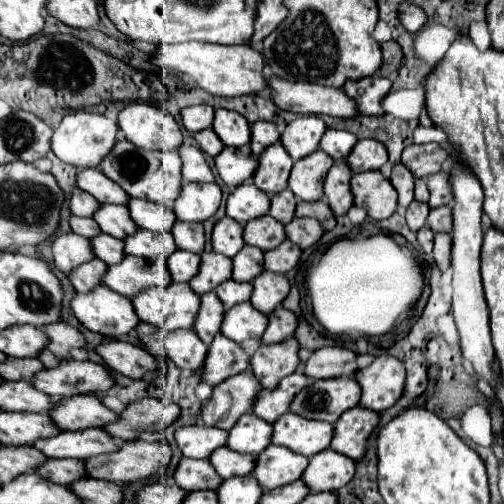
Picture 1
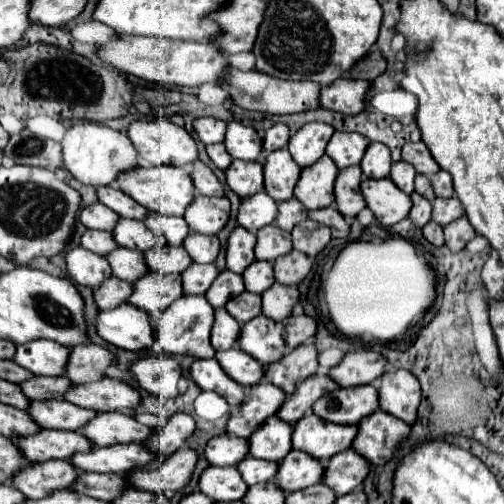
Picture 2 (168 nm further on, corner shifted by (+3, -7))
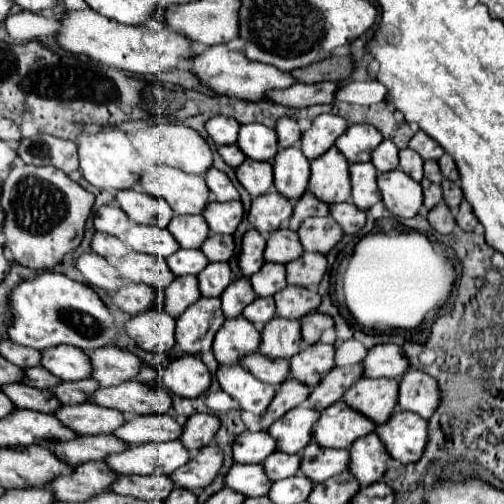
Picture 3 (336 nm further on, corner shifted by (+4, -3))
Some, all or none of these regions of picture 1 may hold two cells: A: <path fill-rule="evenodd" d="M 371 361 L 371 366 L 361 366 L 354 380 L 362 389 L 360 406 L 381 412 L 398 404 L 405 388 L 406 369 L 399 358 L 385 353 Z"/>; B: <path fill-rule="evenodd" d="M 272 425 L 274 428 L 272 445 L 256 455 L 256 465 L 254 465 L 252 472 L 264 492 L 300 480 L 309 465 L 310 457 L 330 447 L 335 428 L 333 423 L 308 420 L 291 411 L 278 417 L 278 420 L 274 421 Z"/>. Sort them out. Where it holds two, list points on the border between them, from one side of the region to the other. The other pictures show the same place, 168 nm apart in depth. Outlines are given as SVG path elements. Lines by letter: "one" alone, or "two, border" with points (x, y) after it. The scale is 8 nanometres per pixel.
A: one
B: two, border (272, 445), (285, 445), (295, 452), (309, 457)

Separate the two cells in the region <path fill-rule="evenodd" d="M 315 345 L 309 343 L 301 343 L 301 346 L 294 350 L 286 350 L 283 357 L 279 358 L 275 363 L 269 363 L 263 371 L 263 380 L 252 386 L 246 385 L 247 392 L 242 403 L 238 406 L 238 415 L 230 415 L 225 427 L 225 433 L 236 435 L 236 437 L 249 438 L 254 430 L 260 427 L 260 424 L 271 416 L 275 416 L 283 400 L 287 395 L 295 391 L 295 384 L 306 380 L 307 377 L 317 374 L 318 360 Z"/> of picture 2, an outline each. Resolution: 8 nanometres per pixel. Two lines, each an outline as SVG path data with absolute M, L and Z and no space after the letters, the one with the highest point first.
M301 343L294 350L286 350L283 357L269 363L263 371L263 381L278 387L287 395L295 391L295 384L317 374L318 360L315 345Z
M259 381L252 386L246 385L247 392L238 406L238 415L230 415L225 433L236 437L249 438L260 424L271 416L275 416L286 393L267 381Z

